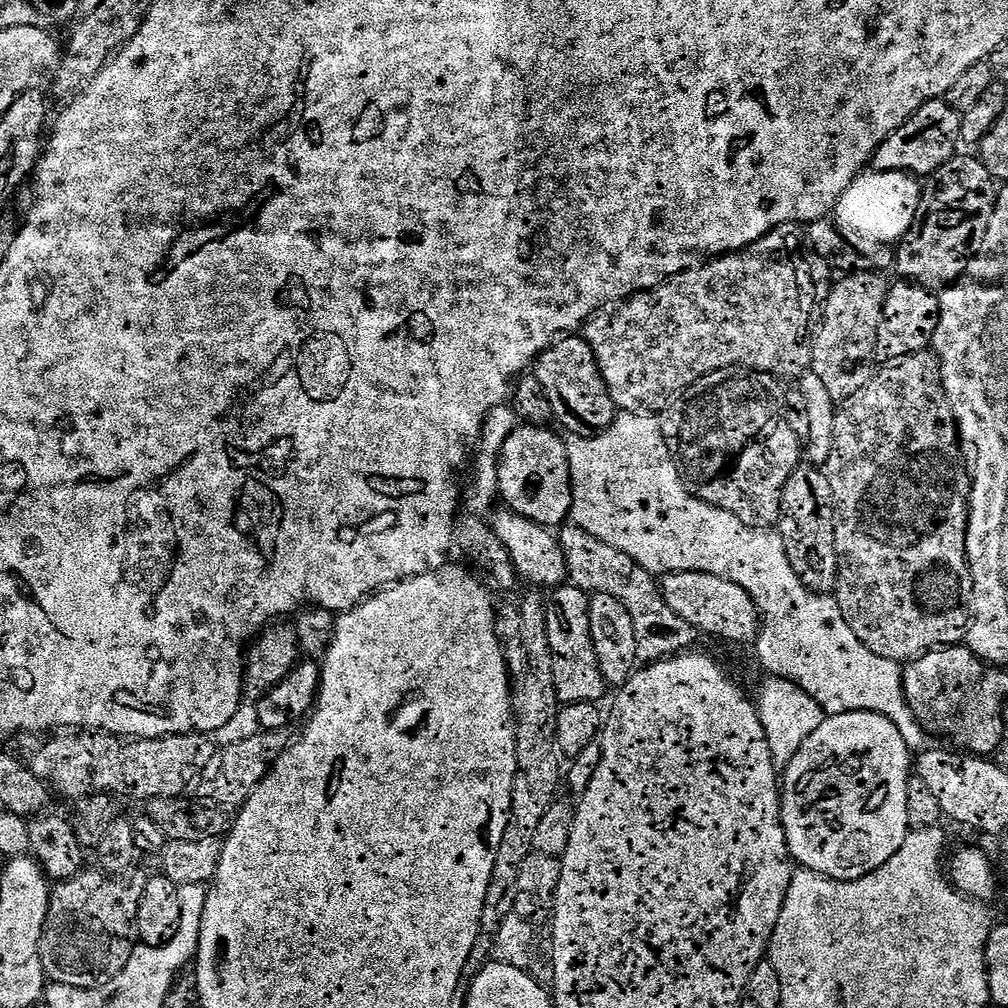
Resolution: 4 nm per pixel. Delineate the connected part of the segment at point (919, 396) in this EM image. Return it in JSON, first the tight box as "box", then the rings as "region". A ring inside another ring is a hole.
{"box":[822,350,970,662],"region":[[[929,350],[910,354],[906,358],[887,361],[884,368],[875,373],[867,386],[854,394],[837,411],[834,418],[834,446],[830,446],[830,458],[822,465],[822,470],[830,482],[830,494],[836,510],[836,529],[834,542],[838,554],[838,574],[834,597],[835,607],[842,618],[849,623],[858,636],[876,655],[897,662],[909,662],[924,653],[959,645],[968,635],[970,619],[970,577],[968,574],[968,555],[966,554],[966,534],[968,533],[968,497],[966,488],[960,485],[960,452],[962,445],[960,433],[956,431],[956,419],[950,410],[946,390],[940,373],[940,358]]]}

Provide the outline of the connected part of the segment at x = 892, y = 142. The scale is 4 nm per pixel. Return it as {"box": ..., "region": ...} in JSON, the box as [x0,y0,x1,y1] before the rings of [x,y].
{"box":[870,98,961,178],"region":[[[942,98],[931,100],[925,106],[920,107],[910,119],[902,126],[887,136],[886,141],[878,148],[875,156],[870,161],[871,171],[874,172],[910,172],[917,178],[928,178],[939,170],[944,163],[949,162],[957,153],[960,146],[961,113],[956,112]]]}

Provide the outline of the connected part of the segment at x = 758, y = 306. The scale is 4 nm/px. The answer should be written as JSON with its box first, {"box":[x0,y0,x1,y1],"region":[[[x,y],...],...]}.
{"box":[582,224,830,413],"region":[[[784,224],[741,252],[729,252],[695,268],[687,268],[663,280],[656,288],[637,292],[589,318],[583,325],[582,335],[590,350],[594,350],[598,370],[602,370],[606,390],[610,390],[610,398],[617,409],[620,412],[659,413],[699,377],[720,372],[723,368],[749,368],[784,382],[805,375],[812,367],[812,349],[808,341],[810,325],[821,299],[823,276],[829,275],[830,269],[821,256],[802,242],[801,236],[801,225]]]}

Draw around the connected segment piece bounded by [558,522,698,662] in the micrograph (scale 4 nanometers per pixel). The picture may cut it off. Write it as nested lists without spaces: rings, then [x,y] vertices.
[[[571,522],[559,525],[558,539],[562,546],[562,558],[566,558],[568,571],[567,583],[580,588],[586,594],[610,594],[626,606],[626,614],[630,614],[630,622],[634,622],[634,638],[636,639],[636,658],[640,662],[655,662],[687,652],[698,639],[698,633],[686,618],[678,618],[668,605],[665,589],[656,585],[657,577],[647,572],[630,554],[622,554],[622,550],[614,550],[614,546],[606,546],[594,534],[586,534],[586,530],[577,528]]]

